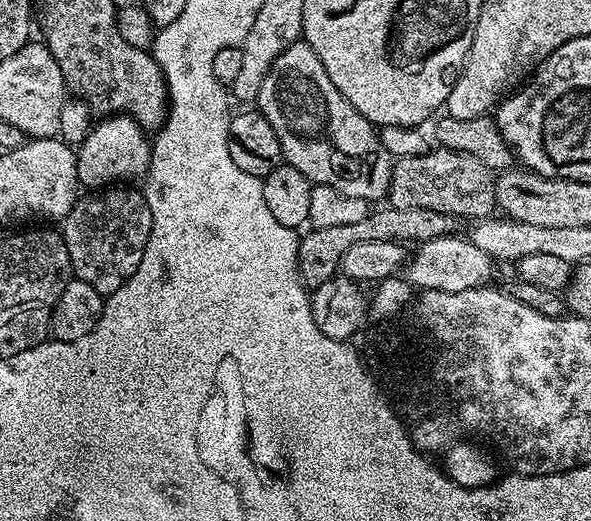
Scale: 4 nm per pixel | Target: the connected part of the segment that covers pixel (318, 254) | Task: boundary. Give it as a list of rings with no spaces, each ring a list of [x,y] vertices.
[[[384,206],[376,212],[375,209],[368,211],[365,218],[345,226],[311,228],[299,236],[299,281],[308,290],[321,286],[321,282],[329,282],[329,278],[333,278],[339,272],[341,258],[345,258],[345,253],[360,242],[406,242],[408,245],[411,243],[411,246],[418,246],[433,238],[452,235],[456,231],[455,224],[456,217],[441,214],[437,210],[397,210]]]

